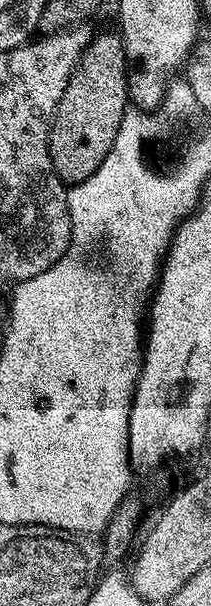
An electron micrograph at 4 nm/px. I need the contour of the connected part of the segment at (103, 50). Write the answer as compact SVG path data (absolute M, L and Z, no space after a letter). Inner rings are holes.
M97 33L88 47L80 53L80 63L72 70L70 80L62 92L62 100L56 102L56 112L52 116L52 124L48 128L48 147L50 160L56 169L56 175L66 184L75 184L86 180L106 160L106 152L114 144L114 136L125 125L124 102L128 98L128 74L124 56L124 41L119 33Z

